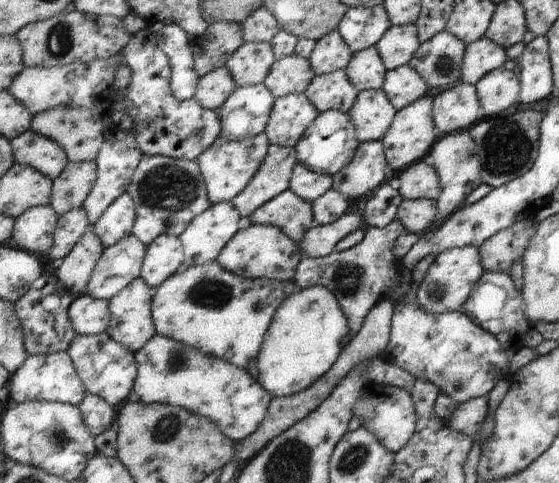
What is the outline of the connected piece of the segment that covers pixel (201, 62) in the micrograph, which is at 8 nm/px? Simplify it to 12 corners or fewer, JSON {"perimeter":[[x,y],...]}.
{"perimeter":[[238,22],[211,23],[193,41],[201,78],[244,43]]}

